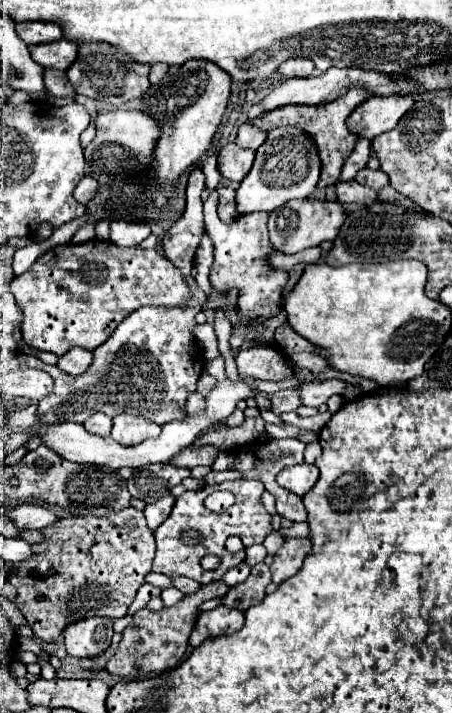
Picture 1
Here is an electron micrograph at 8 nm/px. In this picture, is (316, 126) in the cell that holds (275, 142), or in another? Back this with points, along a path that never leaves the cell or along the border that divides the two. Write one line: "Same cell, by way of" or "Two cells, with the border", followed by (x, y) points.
Two cells, with the border (267, 132), (275, 126), (295, 125), (303, 127), (304, 131), (307, 131), (308, 135), (311, 135), (312, 139), (316, 142), (320, 155)

